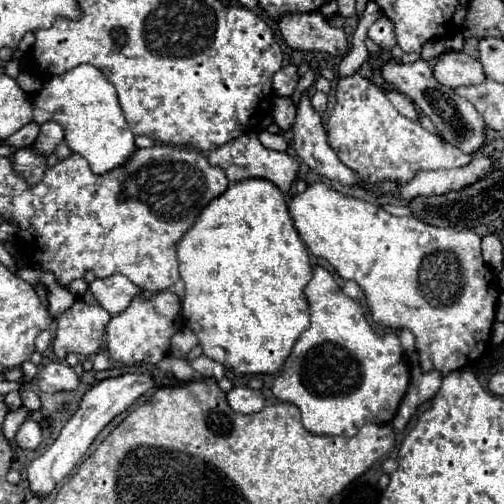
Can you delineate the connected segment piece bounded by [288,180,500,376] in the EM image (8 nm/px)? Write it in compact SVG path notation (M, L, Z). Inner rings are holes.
M320 180L310 184L302 194L288 198L288 208L308 250L314 256L326 258L344 280L356 280L362 286L376 324L414 332L422 370L440 370L446 376L480 358L490 340L500 288L496 274L482 260L480 236L476 232L436 228L414 216L396 218L380 206L342 194Z

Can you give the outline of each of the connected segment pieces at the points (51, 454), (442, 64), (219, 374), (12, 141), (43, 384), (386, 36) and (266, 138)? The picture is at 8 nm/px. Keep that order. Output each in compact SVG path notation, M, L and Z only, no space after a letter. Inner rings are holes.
M122 374L122 376L116 376L116 378L106 378L100 384L92 386L82 396L82 402L80 402L78 410L64 424L64 428L60 430L60 434L54 440L54 444L48 446L48 450L42 456L38 456L34 462L30 462L30 466L28 466L28 482L30 482L32 492L36 496L48 496L50 490L60 480L64 480L70 474L70 470L78 464L78 460L86 454L88 446L94 442L94 438L100 434L100 430L114 416L122 414L128 406L132 406L152 386L154 386L152 376L146 376L146 374Z
M464 52L442 54L434 66L434 76L438 78L440 84L450 86L450 88L482 84L482 80L486 80L480 60Z
M198 356L198 358L194 358L194 360L190 360L190 366L196 370L196 372L200 372L202 376L214 376L214 378L224 378L224 366L222 364L218 364L218 362L214 362L214 360L210 360L210 358L206 358L206 356Z
M30 122L30 124L22 126L18 132L14 132L12 136L8 136L6 140L2 140L2 144L12 146L12 148L24 148L24 146L30 146L30 144L36 140L38 130L40 130L40 126L38 126L36 122Z
M50 362L46 364L40 374L38 374L38 388L46 394L54 394L54 392L62 392L62 390L76 390L78 386L78 376L76 372L64 364L64 362Z
M382 16L382 18L378 18L372 26L370 26L370 30L368 30L368 37L373 40L378 46L392 46L392 44L396 44L396 34L394 34L394 24L392 24L392 20L390 18L386 18L386 16ZM374 28L378 28L378 32L374 34L372 30Z
M258 130L256 132L258 134L258 140L266 146L266 148L270 148L270 150L278 150L278 152L284 152L286 150L286 140L282 138L282 134L270 134L268 130Z

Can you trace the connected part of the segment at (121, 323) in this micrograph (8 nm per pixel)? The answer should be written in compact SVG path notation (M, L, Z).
M164 290L148 300L140 294L134 298L128 310L114 316L106 326L108 354L112 360L122 364L136 364L136 362L158 364L162 358L166 358L170 338L180 326L182 326L182 304L174 292Z

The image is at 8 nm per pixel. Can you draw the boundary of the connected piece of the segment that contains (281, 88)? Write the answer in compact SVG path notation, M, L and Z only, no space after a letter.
M290 64L290 66L286 66L286 68L282 68L282 70L278 70L278 72L274 74L272 86L274 86L274 90L276 90L278 96L292 96L298 80L300 80L300 78L298 78L298 74L296 74L296 66Z

